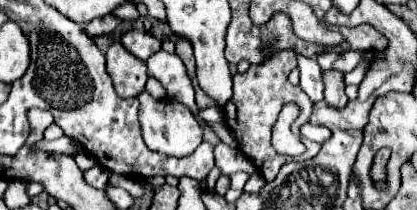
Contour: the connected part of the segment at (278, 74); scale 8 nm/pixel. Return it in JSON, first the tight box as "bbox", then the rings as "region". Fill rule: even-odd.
{"bbox":[224,51,314,181],"region":[[[282,51],[282,53],[276,53],[272,59],[268,59],[262,65],[252,65],[248,69],[248,73],[244,73],[244,75],[236,73],[234,75],[234,95],[232,95],[230,103],[224,107],[224,111],[228,111],[226,123],[230,125],[234,137],[238,139],[240,151],[256,165],[256,169],[262,173],[262,177],[266,181],[272,181],[278,175],[280,167],[286,163],[286,157],[276,153],[272,143],[270,143],[272,127],[278,119],[282,105],[290,103],[290,101],[298,103],[300,109],[302,109],[302,115],[300,115],[302,123],[308,123],[312,107],[314,107],[314,103],[308,99],[308,95],[300,87],[290,85],[288,75],[294,67],[298,67],[296,53],[292,53],[292,51],[284,53]],[[232,109],[234,109],[234,113],[232,113]],[[234,115],[236,115],[236,127],[234,127]]]}

